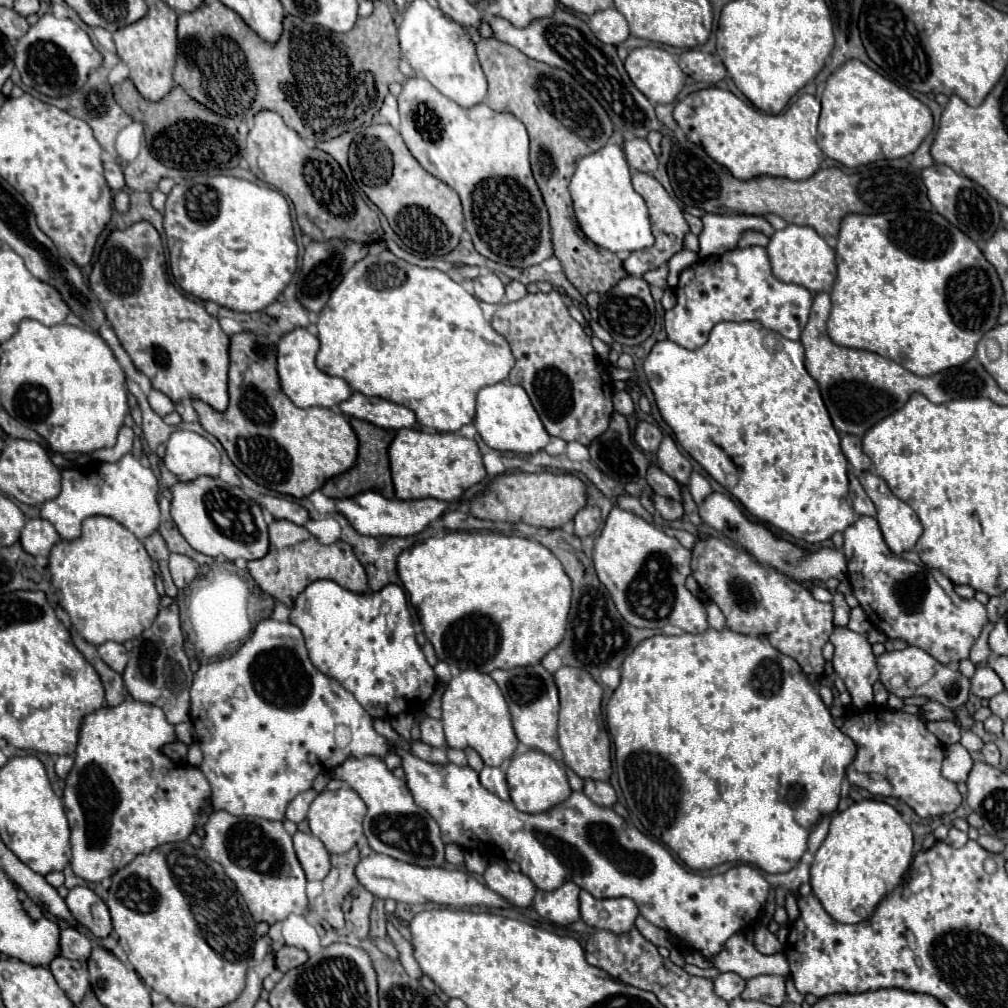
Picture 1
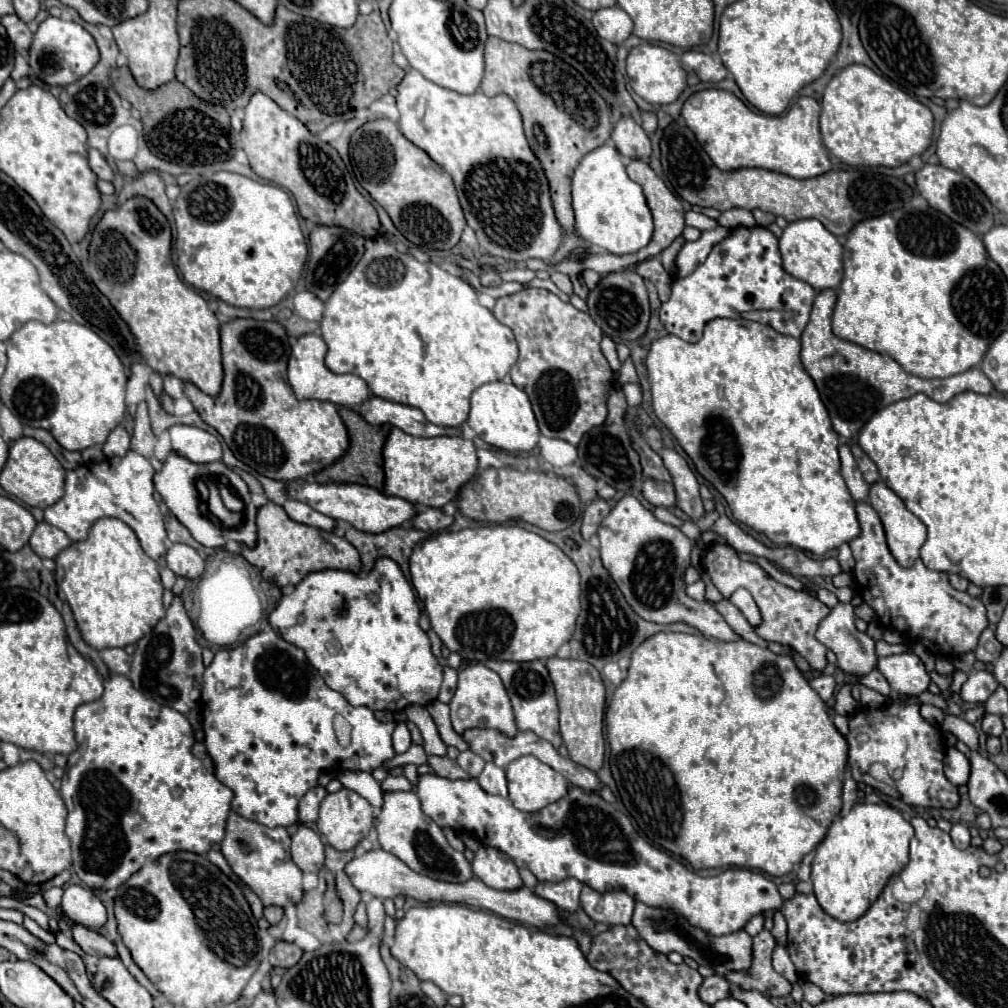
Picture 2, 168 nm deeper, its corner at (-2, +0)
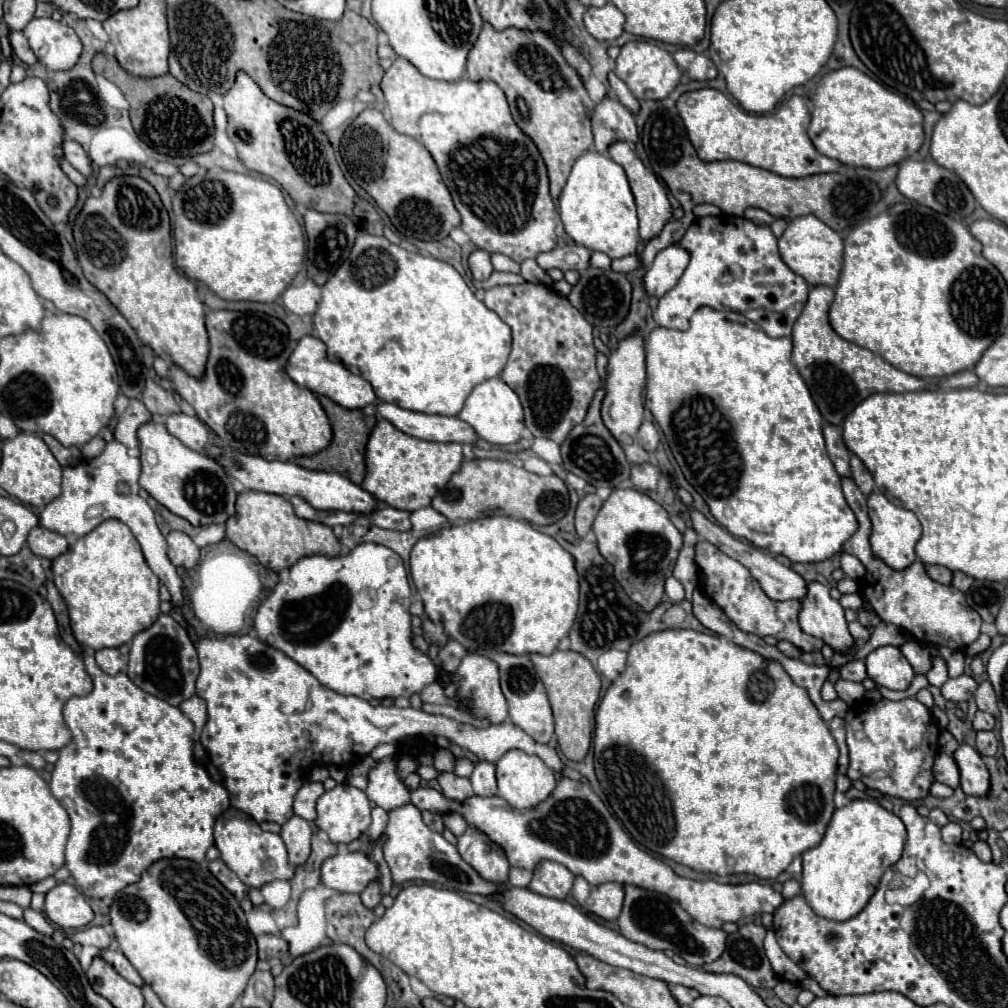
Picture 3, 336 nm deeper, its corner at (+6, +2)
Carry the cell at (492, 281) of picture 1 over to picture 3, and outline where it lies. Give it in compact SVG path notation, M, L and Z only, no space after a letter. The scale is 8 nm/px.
M481 249L473 251L471 257L469 257L469 269L471 269L475 279L479 279L479 281L489 279L489 275L493 273L493 267L491 267L491 261L489 261L489 253L481 251Z

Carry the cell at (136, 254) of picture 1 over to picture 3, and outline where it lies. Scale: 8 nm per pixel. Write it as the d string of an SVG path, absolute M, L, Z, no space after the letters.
M115 177L111 179L101 197L89 197L75 219L73 225L75 245L77 245L77 261L87 277L87 281L103 291L107 299L115 305L115 309L131 323L141 343L151 347L153 353L161 359L171 361L181 367L191 377L203 377L209 339L205 329L205 307L197 297L195 285L175 271L173 253L171 253L171 227L169 215L157 195L157 191L139 177Z

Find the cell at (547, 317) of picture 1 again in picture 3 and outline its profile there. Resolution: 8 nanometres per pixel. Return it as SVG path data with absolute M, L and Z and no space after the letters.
M523 283L523 285L493 287L485 291L483 303L491 311L495 311L513 331L513 351L501 373L501 379L519 395L521 405L525 409L525 427L535 437L547 437L561 445L563 439L571 433L571 427L579 425L585 419L587 407L591 405L591 399L601 385L599 373L595 369L597 349L593 345L591 325L565 297L561 297L547 285Z

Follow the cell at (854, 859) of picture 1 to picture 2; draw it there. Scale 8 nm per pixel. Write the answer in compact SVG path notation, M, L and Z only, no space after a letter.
M859 802L845 817L835 819L819 843L811 867L813 891L823 911L837 921L859 919L879 897L887 881L909 863L911 837L911 823L889 805Z

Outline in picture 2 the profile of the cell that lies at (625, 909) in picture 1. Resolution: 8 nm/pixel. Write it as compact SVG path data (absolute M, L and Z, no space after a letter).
M587 885L581 891L581 907L585 913L605 925L629 925L633 905L635 899L625 891L607 891L601 895Z

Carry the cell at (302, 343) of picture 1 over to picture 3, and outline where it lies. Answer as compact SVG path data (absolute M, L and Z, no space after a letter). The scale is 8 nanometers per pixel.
M305 335L297 341L297 347L293 349L293 353L289 355L287 361L287 375L303 389L309 389L317 395L325 395L331 401L339 403L345 409L363 409L365 405L371 405L377 397L373 393L373 387L359 375L353 375L351 371L345 369L345 365L341 363L333 363L327 359L327 351L325 351L325 343L313 335Z

